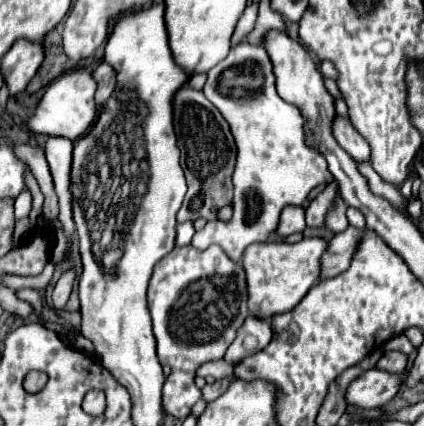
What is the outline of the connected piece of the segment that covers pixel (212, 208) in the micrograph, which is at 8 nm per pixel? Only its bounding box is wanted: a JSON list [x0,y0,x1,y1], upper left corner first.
[175,84,235,222]

